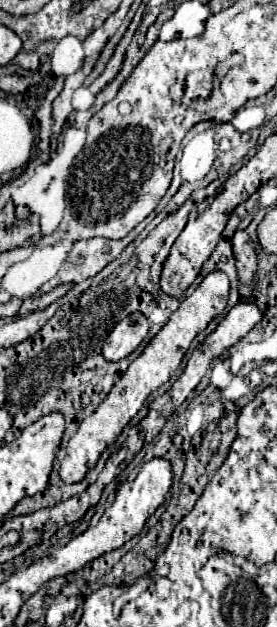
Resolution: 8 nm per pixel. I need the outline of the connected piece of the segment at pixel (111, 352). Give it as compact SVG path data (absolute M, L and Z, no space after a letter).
M141 312L127 316L107 336L107 340L103 344L103 358L109 362L117 362L117 360L129 356L145 340L147 330L149 330L149 326Z

